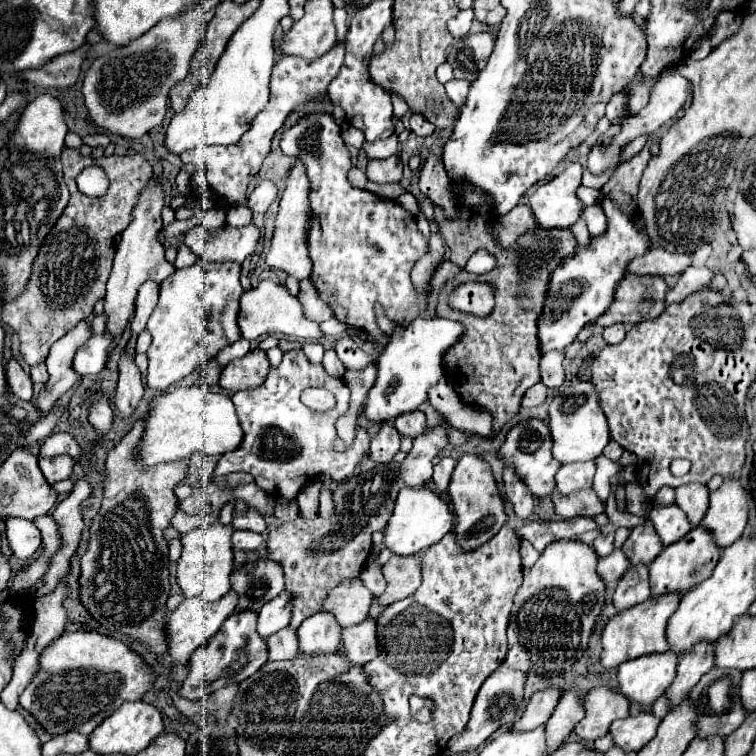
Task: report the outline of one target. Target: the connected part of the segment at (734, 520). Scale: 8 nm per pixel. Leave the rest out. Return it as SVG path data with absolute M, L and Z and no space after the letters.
M724 481L716 491L710 493L710 505L702 519L714 543L724 549L730 547L744 531L748 521L748 493L740 481Z

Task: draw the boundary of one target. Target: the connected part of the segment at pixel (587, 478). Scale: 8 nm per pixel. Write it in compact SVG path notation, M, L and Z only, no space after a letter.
M594 461L562 465L556 473L556 489L562 495L568 495L578 489L590 489L592 479L594 479L594 471L596 471Z

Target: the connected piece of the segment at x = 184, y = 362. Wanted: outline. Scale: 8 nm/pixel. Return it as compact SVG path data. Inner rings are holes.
M198 261L188 269L174 271L164 283L160 283L160 301L148 321L152 345L148 349L148 387L164 391L178 379L184 379L194 369L216 357L220 349L242 339L238 327L240 297L244 289L240 285L240 265L204 265Z

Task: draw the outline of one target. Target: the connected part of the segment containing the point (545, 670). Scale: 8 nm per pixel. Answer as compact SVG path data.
M570 539L548 545L536 565L524 571L524 581L514 595L510 611L508 653L504 659L508 667L554 677L558 671L570 671L584 655L594 623L604 607L604 583L596 573L596 563L598 555L590 545Z

